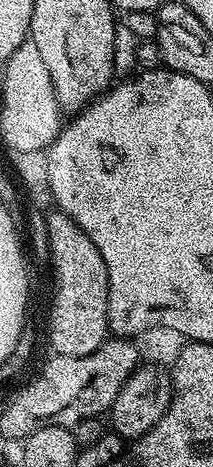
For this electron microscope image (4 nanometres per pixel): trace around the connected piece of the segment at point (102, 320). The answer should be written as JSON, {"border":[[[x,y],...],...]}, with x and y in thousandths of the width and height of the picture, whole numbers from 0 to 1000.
{"border":[[[254,448],[230,454],[216,469],[216,512],[244,565],[244,595],[254,617],[254,651],[235,657],[235,752],[258,760],[315,760],[319,764],[394,764],[493,734],[507,724],[516,681],[507,679],[507,576],[488,567],[488,550],[469,550],[469,533],[432,525],[432,507],[338,473],[296,452]]]}

